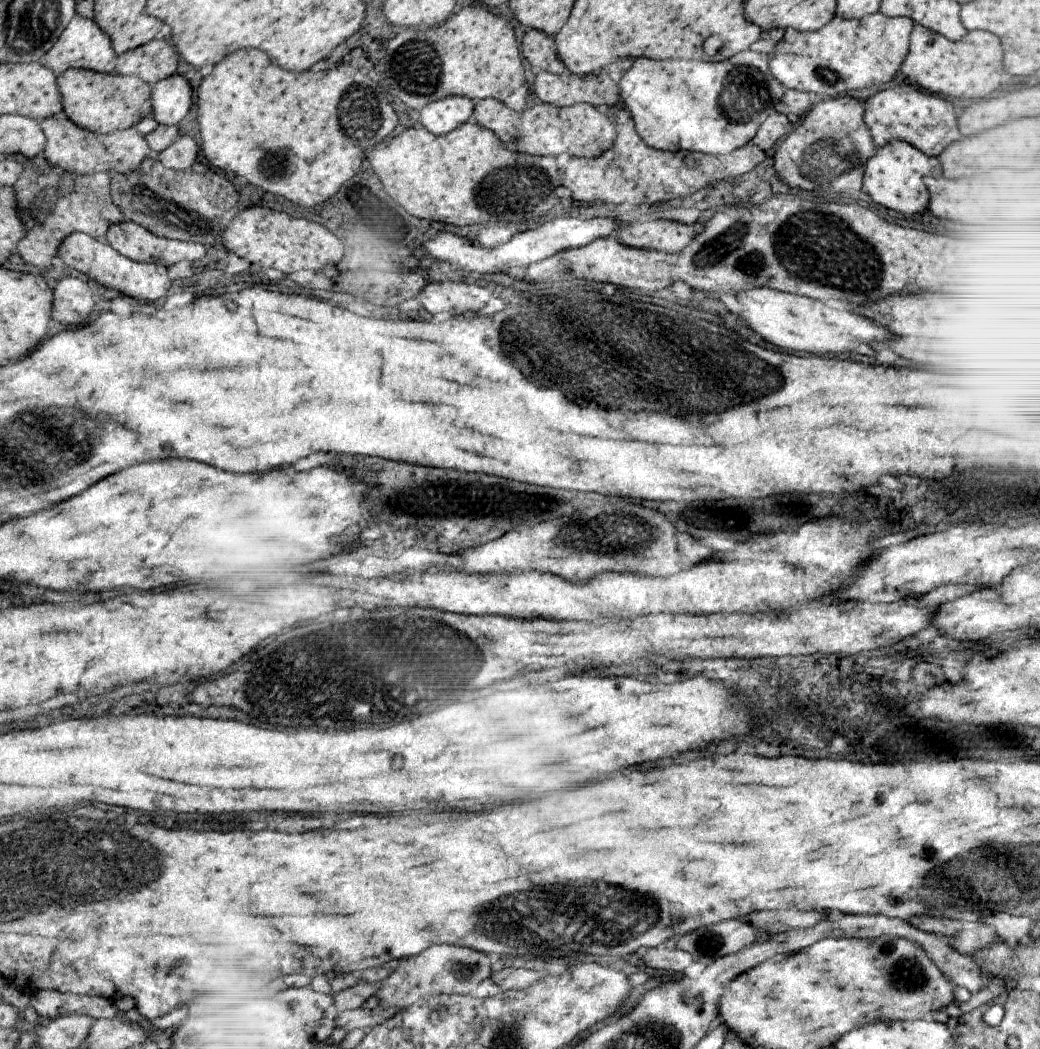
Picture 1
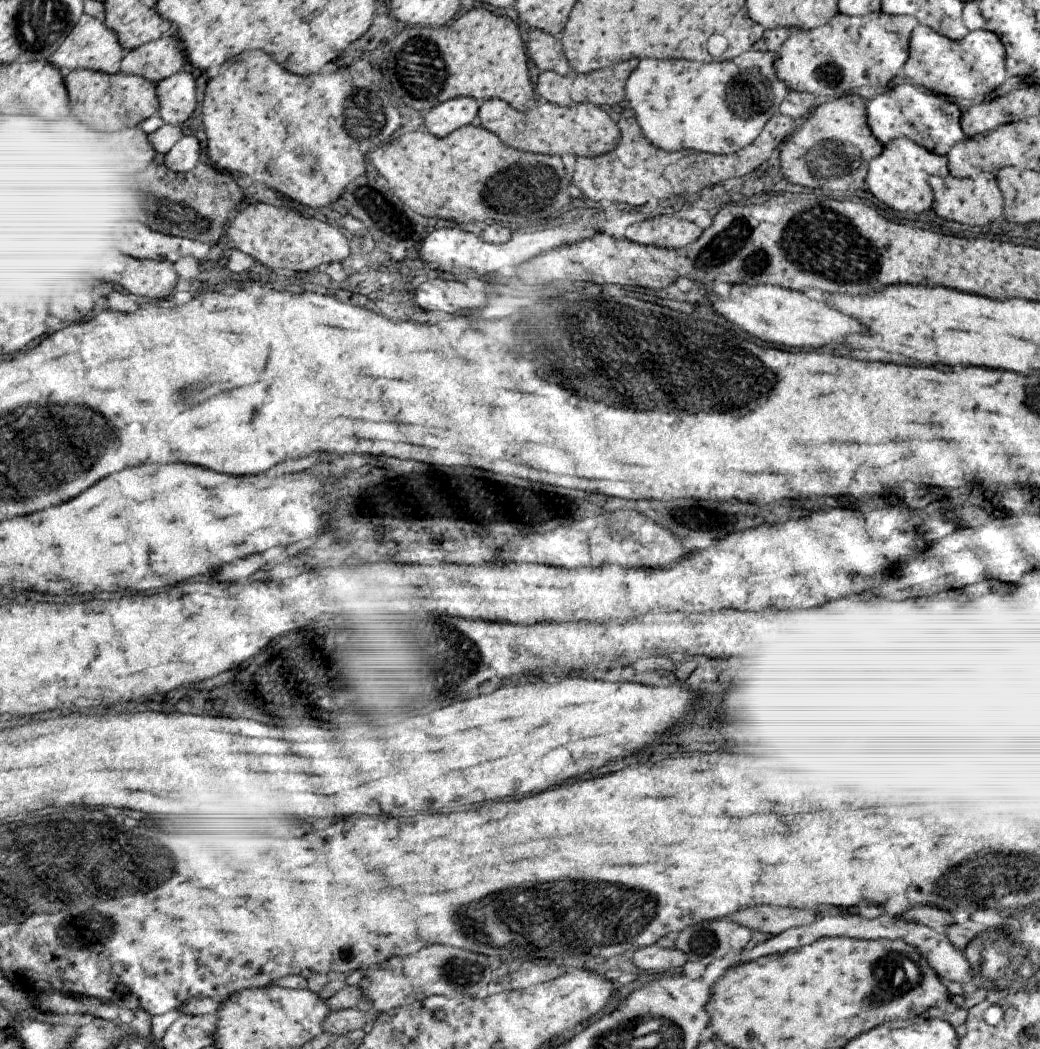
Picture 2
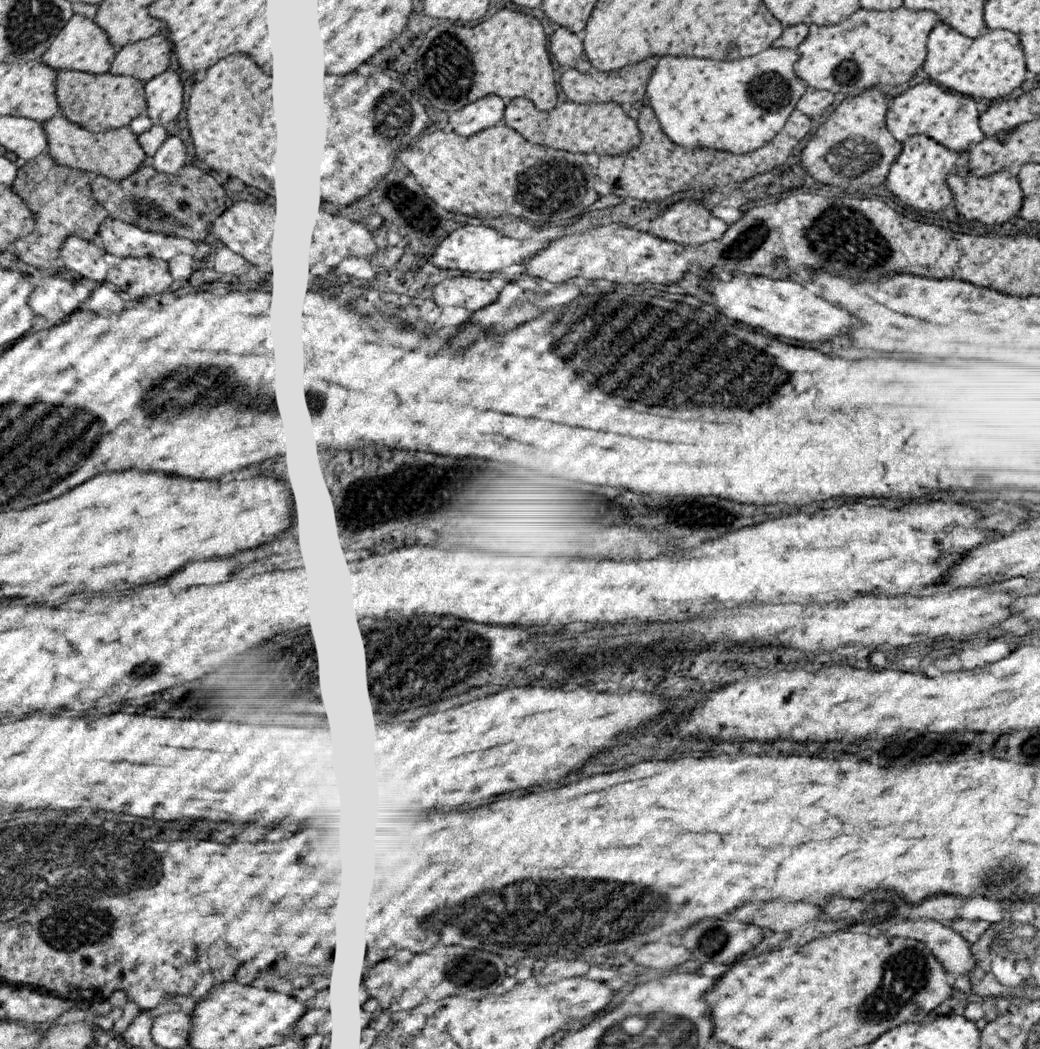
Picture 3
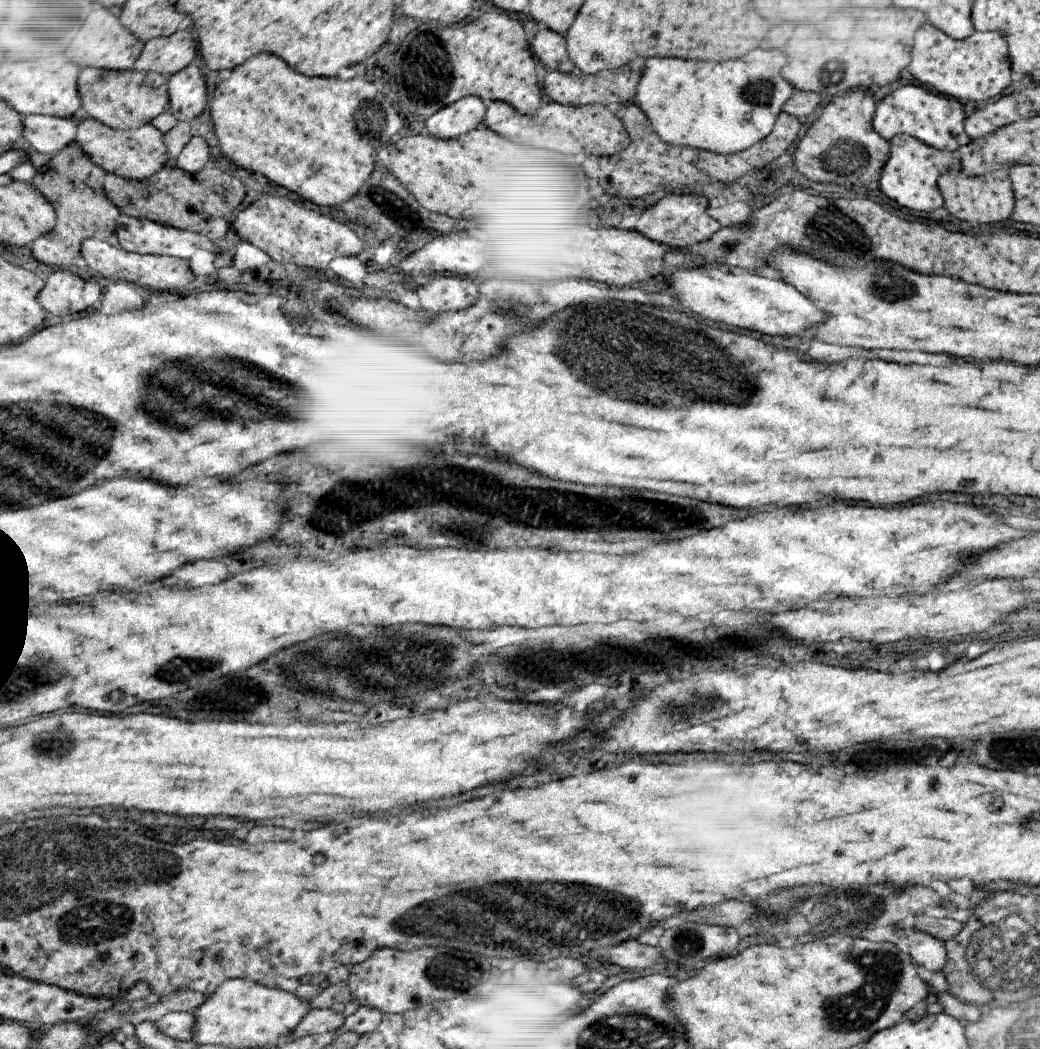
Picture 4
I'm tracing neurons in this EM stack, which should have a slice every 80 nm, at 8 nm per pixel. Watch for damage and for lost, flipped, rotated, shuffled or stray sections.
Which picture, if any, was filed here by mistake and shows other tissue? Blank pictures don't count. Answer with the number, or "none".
none

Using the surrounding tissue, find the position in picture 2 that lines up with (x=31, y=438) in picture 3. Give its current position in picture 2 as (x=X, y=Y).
(x=47, y=437)

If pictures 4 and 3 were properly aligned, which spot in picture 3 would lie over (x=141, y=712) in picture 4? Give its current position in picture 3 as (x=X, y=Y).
(x=117, y=714)

